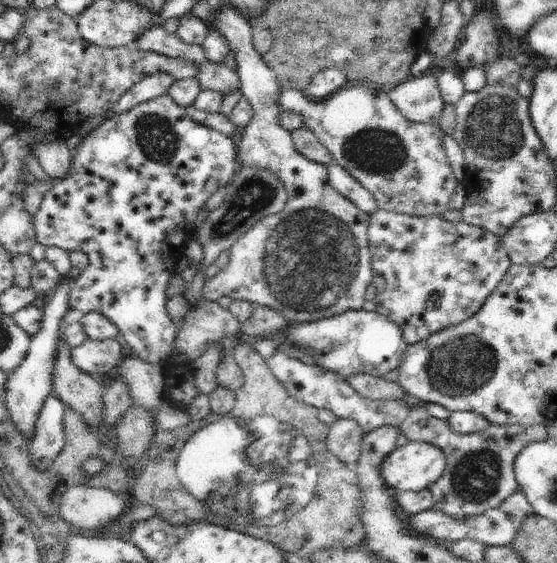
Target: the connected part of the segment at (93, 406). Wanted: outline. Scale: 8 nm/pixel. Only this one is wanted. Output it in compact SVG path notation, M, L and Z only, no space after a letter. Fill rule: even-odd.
M64 336L62 341L58 341L58 351L56 351L56 363L54 363L54 369L52 369L52 391L57 399L60 399L67 407L70 407L71 410L74 410L78 415L82 415L86 423L91 424L91 428L94 428L92 425L100 425L106 421L104 417L104 393L106 393L106 387L103 387L103 384L99 382L97 377L86 374L84 371L80 370L74 363L71 361L71 348L65 343Z

